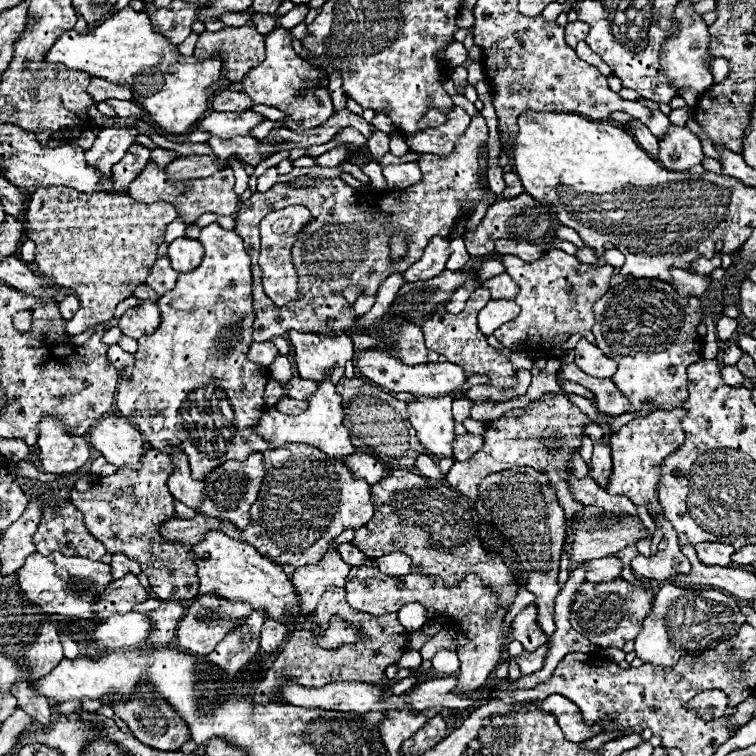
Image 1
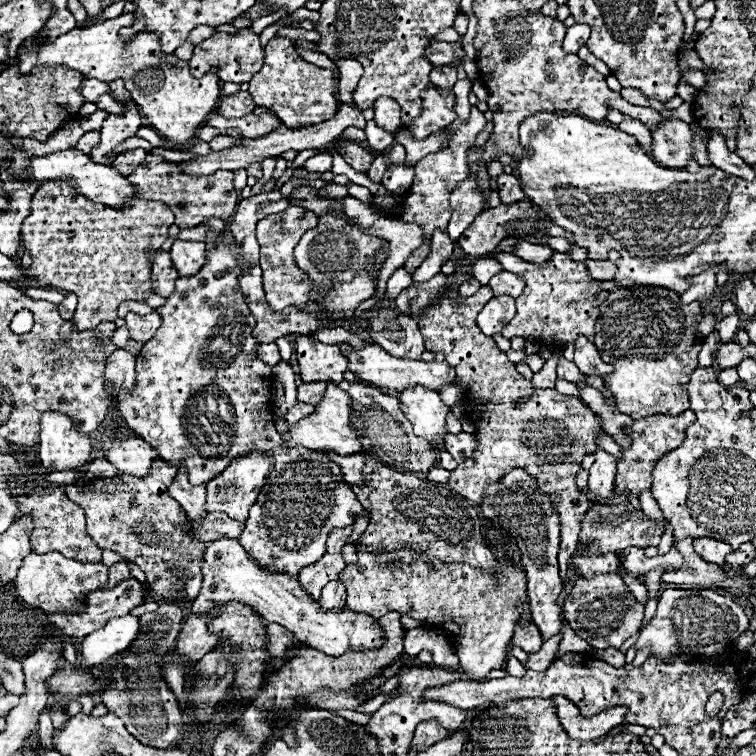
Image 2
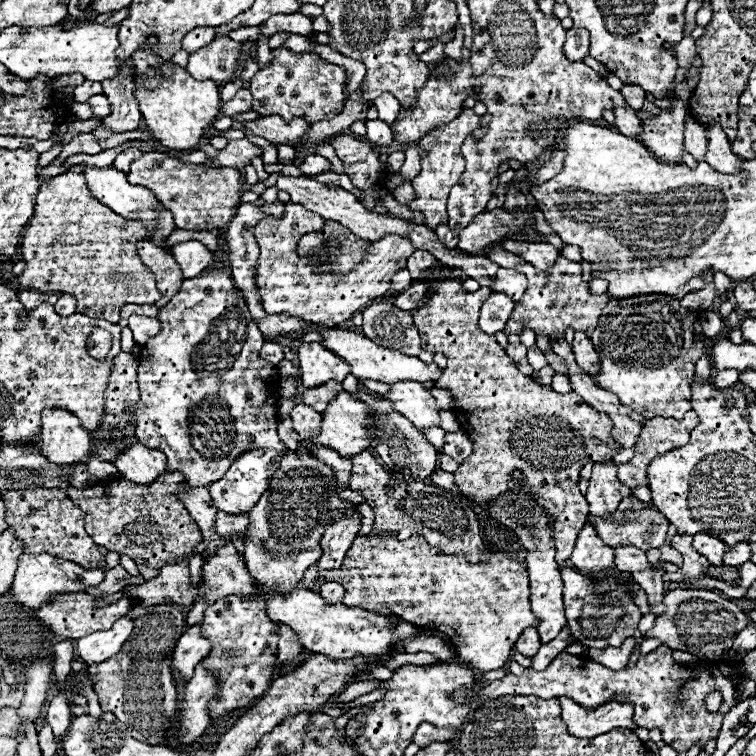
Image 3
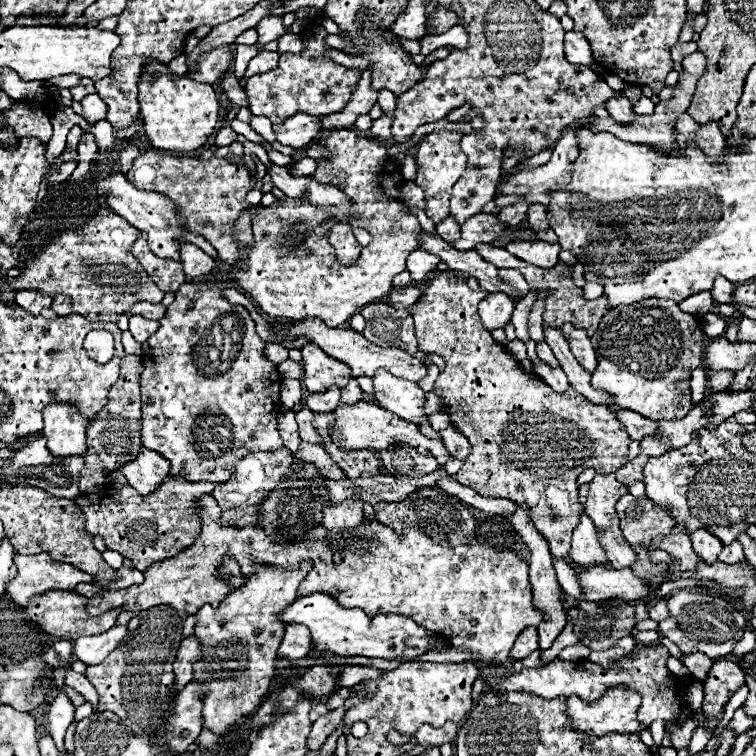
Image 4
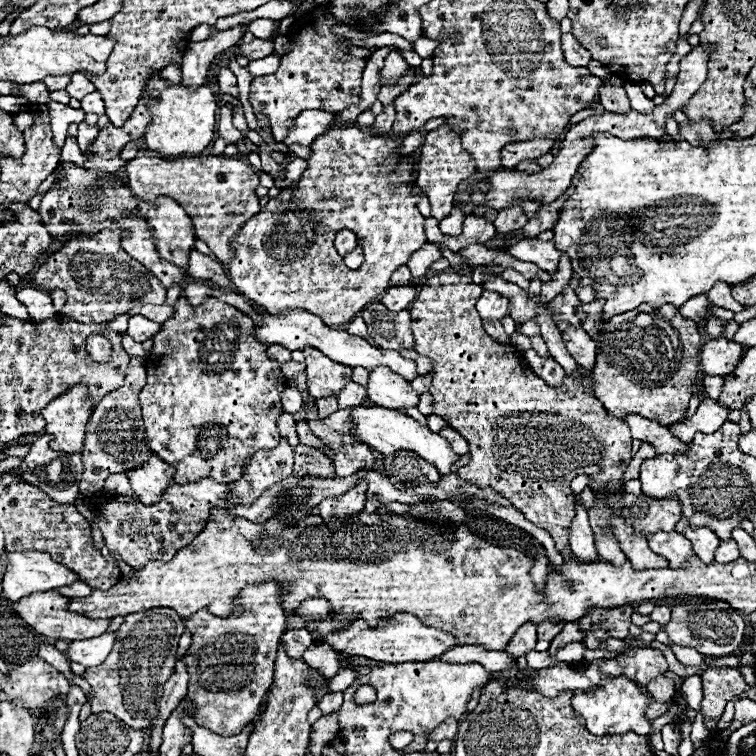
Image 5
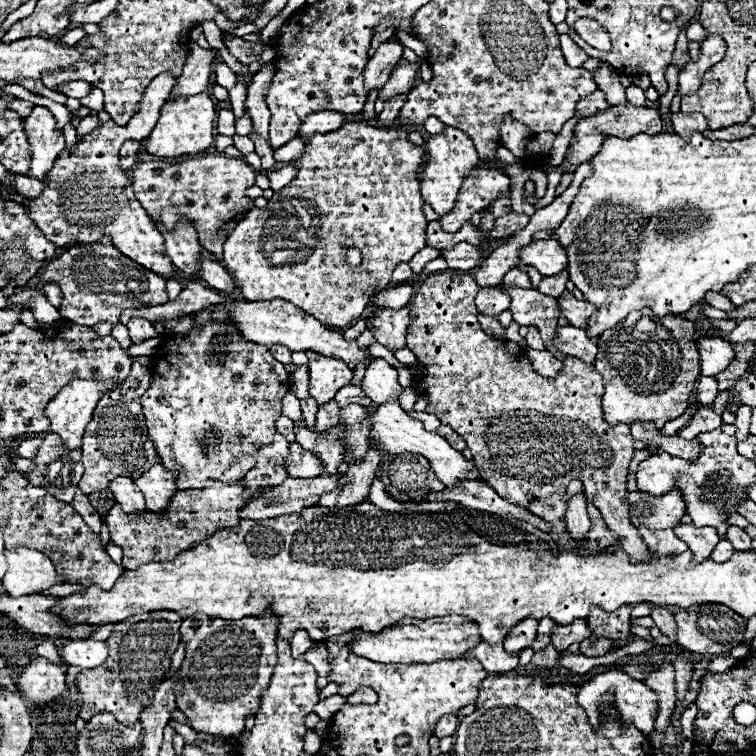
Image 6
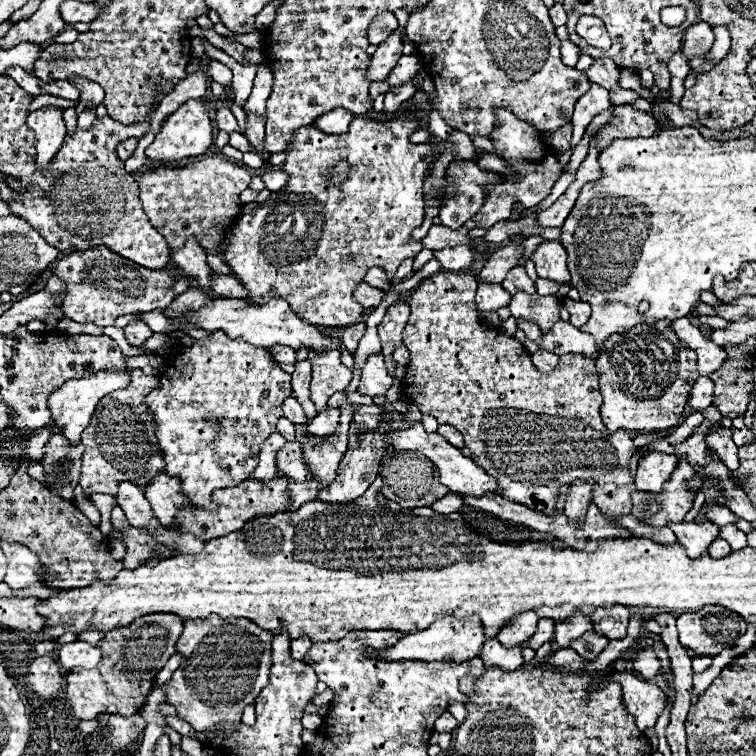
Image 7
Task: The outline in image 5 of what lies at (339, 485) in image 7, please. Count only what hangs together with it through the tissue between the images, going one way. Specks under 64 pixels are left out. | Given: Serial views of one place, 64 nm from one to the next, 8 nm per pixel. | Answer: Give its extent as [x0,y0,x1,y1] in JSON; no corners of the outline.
[318,482,368,518]

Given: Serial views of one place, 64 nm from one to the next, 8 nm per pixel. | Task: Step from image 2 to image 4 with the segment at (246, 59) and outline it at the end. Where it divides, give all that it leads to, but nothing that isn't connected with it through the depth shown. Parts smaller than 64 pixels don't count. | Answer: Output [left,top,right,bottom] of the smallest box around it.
[192,46,232,84]

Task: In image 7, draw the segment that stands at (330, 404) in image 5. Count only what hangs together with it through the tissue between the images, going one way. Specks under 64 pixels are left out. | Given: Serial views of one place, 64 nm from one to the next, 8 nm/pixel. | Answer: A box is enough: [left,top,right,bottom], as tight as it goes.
[308,408,340,436]

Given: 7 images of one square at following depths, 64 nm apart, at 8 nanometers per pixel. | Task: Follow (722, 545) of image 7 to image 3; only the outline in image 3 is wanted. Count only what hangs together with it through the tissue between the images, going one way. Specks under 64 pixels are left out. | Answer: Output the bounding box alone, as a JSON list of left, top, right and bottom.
[724,542,750,566]

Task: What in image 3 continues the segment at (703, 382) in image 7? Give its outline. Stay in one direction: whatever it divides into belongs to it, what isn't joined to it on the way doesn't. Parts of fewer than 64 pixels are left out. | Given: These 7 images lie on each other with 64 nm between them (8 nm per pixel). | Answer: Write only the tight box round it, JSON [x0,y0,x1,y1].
[712,370,738,388]

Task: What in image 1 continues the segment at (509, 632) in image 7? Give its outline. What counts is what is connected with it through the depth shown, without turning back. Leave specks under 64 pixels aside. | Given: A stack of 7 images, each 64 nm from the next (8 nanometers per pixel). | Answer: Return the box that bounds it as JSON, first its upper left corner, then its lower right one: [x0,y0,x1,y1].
[512,604,548,652]

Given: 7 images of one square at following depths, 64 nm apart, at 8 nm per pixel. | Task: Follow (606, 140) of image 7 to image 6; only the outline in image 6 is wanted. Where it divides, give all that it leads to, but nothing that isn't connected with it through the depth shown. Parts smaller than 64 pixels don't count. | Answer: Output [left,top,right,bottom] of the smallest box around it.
[564,102,662,170]

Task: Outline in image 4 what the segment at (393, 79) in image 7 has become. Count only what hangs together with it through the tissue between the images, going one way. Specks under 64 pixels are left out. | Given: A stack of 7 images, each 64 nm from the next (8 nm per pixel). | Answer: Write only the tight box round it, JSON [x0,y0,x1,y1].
[378,88,396,114]

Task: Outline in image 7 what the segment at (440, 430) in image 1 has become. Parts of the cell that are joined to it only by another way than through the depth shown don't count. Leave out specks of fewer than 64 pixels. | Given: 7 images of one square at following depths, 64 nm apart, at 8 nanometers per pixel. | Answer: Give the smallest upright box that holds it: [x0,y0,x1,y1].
[358,354,392,396]

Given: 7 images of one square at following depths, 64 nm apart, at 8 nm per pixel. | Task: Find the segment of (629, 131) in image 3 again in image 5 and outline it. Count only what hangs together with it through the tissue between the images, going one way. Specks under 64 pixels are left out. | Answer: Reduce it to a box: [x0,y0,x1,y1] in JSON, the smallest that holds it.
[600,76,630,112]

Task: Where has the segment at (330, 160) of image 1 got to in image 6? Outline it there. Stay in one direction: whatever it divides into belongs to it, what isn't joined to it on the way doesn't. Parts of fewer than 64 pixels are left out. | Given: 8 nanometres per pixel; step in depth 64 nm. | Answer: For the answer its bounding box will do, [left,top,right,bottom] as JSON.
[268,166,296,192]

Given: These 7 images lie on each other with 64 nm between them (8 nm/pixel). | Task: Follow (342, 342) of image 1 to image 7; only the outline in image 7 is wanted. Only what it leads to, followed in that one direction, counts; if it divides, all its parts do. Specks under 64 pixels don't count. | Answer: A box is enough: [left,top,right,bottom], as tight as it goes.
[308,350,352,412]

